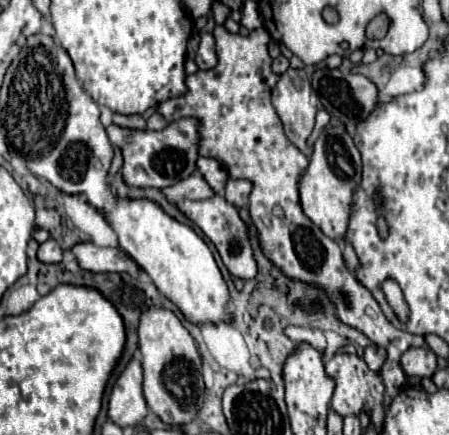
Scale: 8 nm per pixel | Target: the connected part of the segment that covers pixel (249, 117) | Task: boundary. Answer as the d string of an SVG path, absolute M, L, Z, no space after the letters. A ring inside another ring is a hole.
M223 25L215 27L213 31L215 41L217 41L217 57L219 63L217 67L209 69L209 71L197 71L193 75L187 75L185 83L187 83L187 93L177 97L177 99L169 99L165 103L161 103L157 107L157 111L169 121L181 119L181 117L197 117L201 121L201 141L199 141L199 153L203 157L213 157L217 159L221 165L225 165L225 169L229 171L229 177L233 179L251 179L253 183L253 191L249 195L249 213L251 219L259 231L259 241L263 247L265 257L269 257L287 277L291 279L301 279L307 283L317 283L321 285L333 299L333 303L337 305L337 315L343 323L363 331L375 345L381 345L387 349L387 361L381 369L381 377L383 377L383 385L385 385L385 411L389 411L389 403L391 399L395 399L395 395L399 393L399 389L405 385L405 375L403 369L399 367L399 359L401 355L409 349L409 347L425 347L425 339L421 335L411 335L405 331L399 331L397 327L393 327L387 319L373 319L381 313L377 301L373 299L373 295L347 271L341 249L335 245L335 241L331 237L327 237L319 227L315 227L303 213L301 205L299 205L299 191L297 191L297 181L301 177L301 171L307 167L309 159L285 137L283 133L283 125L281 119L277 117L273 105L271 105L271 89L277 83L279 75L275 75L271 71L271 57L267 53L267 43L269 43L269 33L265 29L257 29L251 35L243 37L243 35L233 35L229 33ZM275 207L283 209L283 217L277 217L273 213ZM367 309L373 309L375 315L367 315Z

